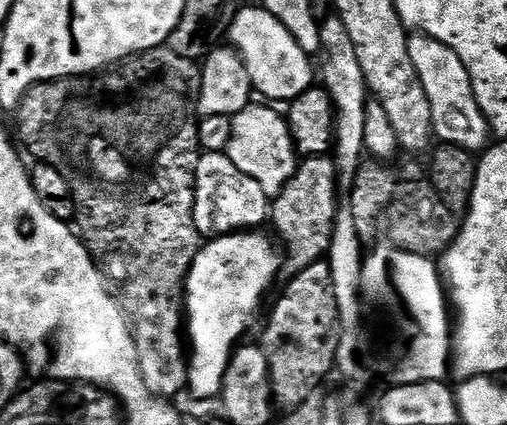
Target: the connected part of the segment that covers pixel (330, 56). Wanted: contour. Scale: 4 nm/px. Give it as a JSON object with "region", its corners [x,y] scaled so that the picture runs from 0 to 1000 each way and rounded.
{"region":[[[643,40],[631,54],[631,195],[651,233],[659,240],[659,332],[655,372],[667,386],[673,419],[696,424],[706,395],[718,381],[722,353],[718,332],[720,247],[726,235],[726,207],[718,191],[718,172],[710,162],[710,144],[702,136],[702,106],[694,106],[694,87],[686,87],[686,68],[679,68],[679,49],[665,40]]]}

